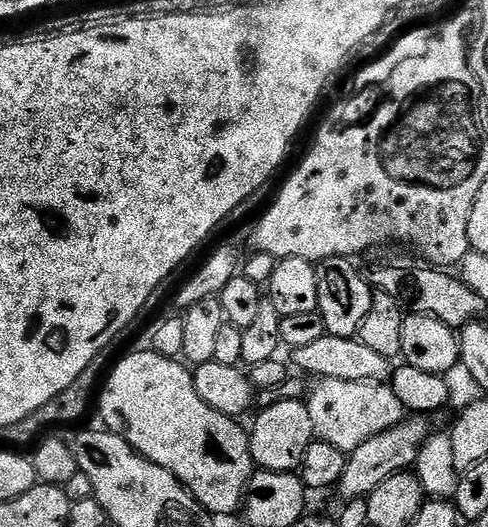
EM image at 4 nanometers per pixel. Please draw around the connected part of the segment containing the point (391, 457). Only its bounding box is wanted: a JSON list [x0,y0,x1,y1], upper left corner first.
[338,417,429,500]

